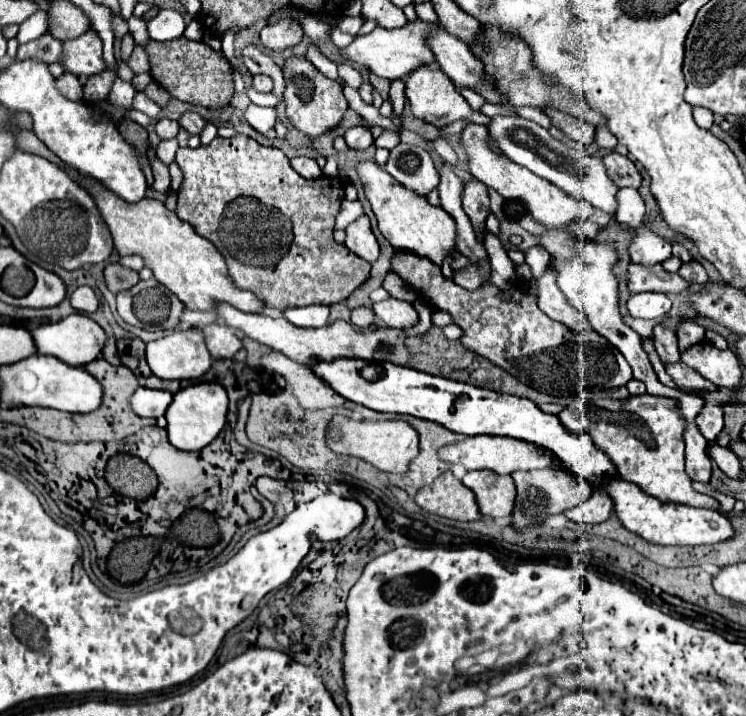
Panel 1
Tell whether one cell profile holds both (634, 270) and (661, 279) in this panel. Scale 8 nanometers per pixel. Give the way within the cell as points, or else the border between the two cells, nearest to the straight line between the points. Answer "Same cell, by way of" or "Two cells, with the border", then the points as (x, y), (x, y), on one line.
Same cell, by way of (648, 273)

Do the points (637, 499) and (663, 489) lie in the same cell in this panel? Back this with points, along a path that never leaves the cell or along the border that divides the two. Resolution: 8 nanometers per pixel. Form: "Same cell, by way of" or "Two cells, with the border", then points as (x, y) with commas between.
Two cells, with the border (618, 477), (625, 480), (625, 482), (636, 484), (643, 492), (663, 502), (674, 502), (695, 508), (720, 511)

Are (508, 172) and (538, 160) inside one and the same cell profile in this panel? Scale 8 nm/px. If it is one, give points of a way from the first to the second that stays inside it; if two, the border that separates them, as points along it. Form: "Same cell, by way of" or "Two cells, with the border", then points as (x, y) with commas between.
Two cells, with the border (501, 153), (515, 164), (520, 164), (522, 167), (528, 168), (533, 174), (549, 180), (551, 184), (560, 188), (569, 196), (586, 200), (591, 204)

